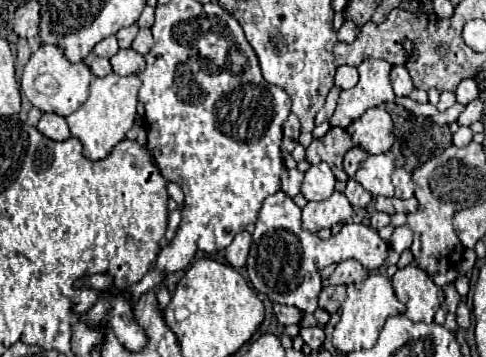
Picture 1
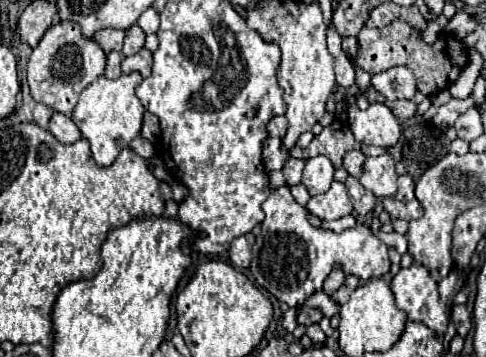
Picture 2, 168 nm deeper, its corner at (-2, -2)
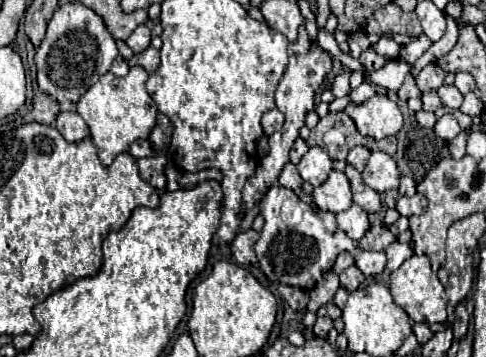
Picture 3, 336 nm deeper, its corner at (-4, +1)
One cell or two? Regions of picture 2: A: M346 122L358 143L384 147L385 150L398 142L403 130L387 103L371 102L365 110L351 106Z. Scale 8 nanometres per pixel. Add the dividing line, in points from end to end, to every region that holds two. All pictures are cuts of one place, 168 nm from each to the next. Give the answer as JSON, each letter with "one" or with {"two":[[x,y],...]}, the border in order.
{"A":"one"}

